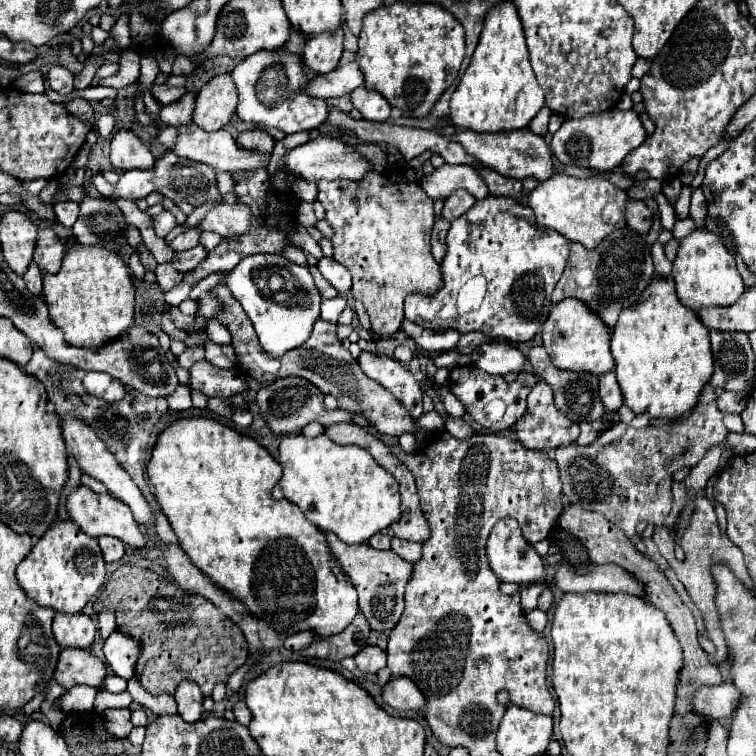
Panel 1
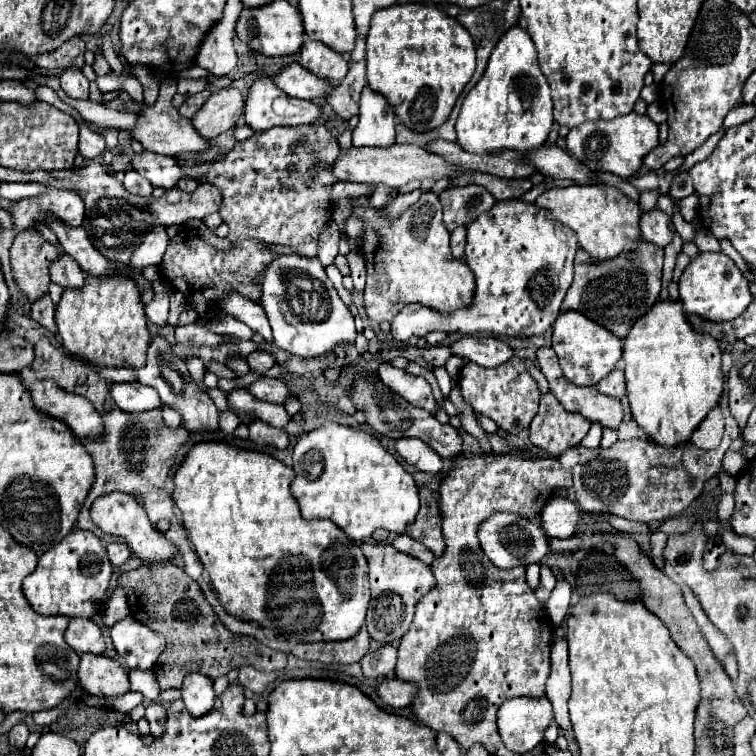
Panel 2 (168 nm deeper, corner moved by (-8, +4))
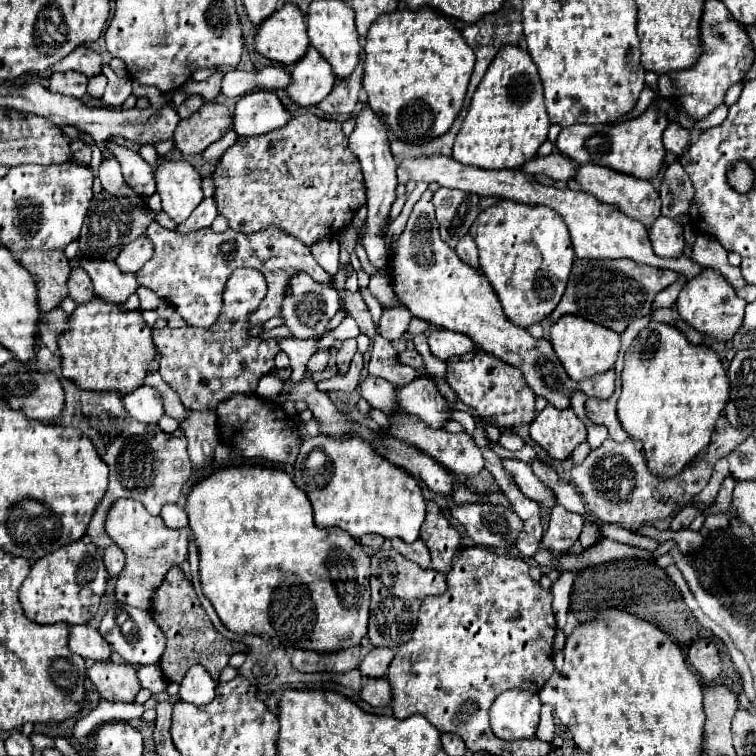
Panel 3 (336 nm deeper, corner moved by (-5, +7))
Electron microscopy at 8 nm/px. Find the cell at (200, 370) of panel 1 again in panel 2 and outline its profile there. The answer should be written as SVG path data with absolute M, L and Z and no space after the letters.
M260 378L250 386L250 394L258 400L272 402L272 404L284 404L292 394L288 386L278 378Z

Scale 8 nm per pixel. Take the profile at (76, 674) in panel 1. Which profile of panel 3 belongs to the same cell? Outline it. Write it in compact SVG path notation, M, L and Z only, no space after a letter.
M95 661L87 669L87 677L93 681L99 695L107 701L131 703L141 689L135 667L127 663L119 665L113 661Z

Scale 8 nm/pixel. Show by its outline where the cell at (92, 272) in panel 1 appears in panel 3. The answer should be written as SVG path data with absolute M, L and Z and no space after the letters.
M93 297L87 303L79 303L75 311L67 319L69 329L59 337L59 353L63 359L63 375L73 379L81 389L95 389L95 391L119 391L129 393L143 385L143 377L147 375L147 365L155 357L157 349L151 339L151 329L141 317L141 309L125 311L123 305L109 303L101 297Z

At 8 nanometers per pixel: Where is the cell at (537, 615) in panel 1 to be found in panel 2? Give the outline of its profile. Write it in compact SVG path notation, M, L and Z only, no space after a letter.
M554 638L554 644L552 644L552 672L550 672L550 678L546 682L546 698L554 706L554 718L556 718L558 726L564 732L573 736L572 724L568 720L568 708L566 708L568 696L570 696L568 646L564 640Z

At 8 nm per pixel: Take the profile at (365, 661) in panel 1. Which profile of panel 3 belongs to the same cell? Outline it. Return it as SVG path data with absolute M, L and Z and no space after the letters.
M375 647L367 653L367 657L361 661L359 671L365 677L383 677L387 673L387 667L393 659L393 649L389 647Z

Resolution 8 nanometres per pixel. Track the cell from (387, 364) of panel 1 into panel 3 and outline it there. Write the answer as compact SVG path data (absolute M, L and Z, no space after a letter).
M429 375L415 377L405 385L395 385L395 389L397 389L397 403L401 411L417 415L433 429L441 429L449 421L447 415L449 403L439 393L437 385Z

